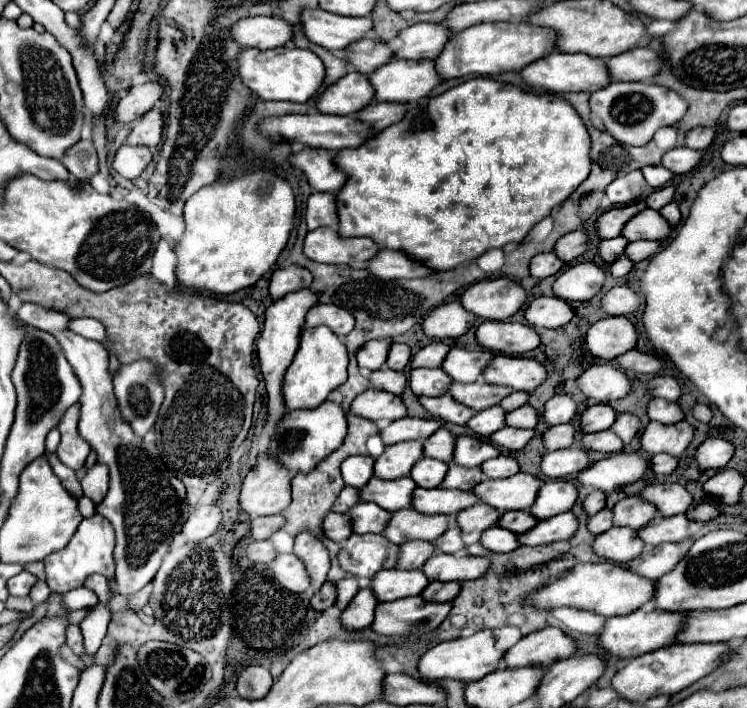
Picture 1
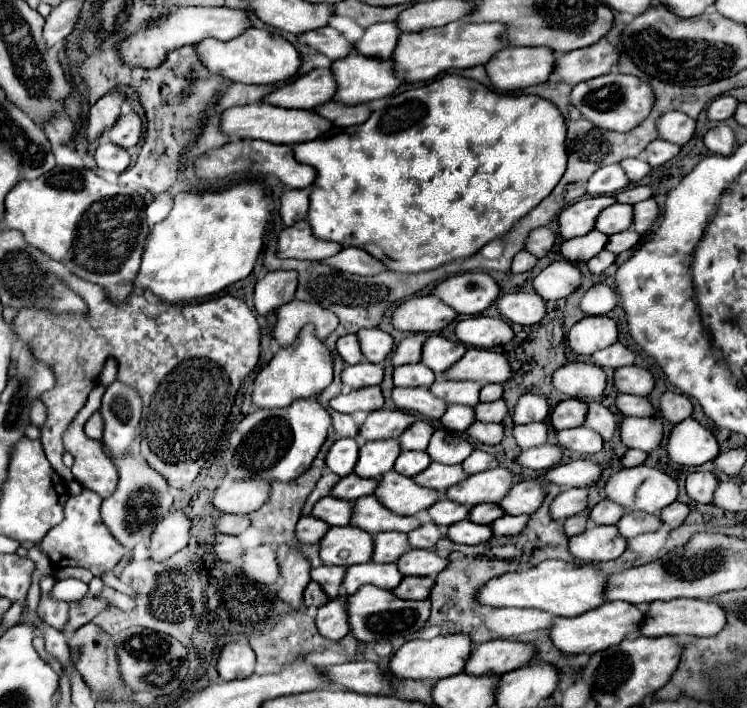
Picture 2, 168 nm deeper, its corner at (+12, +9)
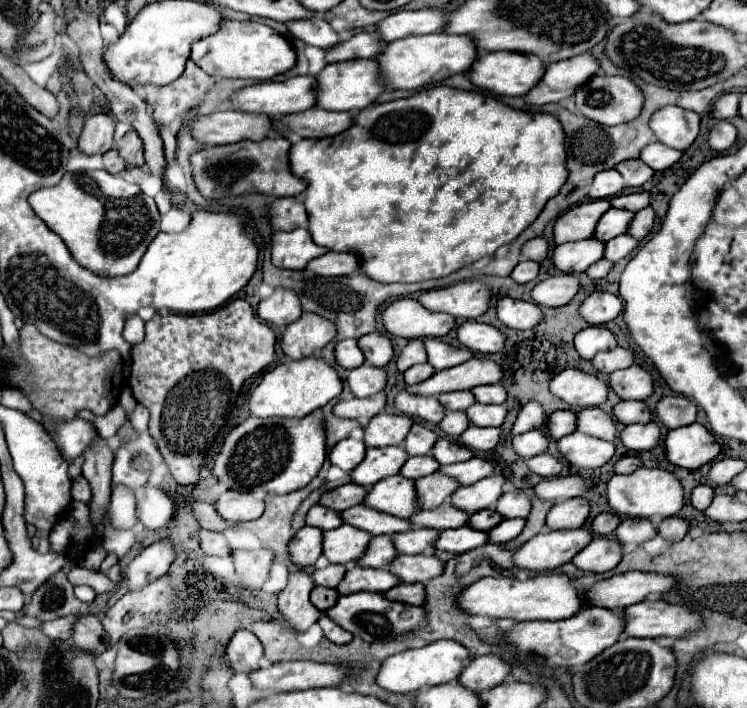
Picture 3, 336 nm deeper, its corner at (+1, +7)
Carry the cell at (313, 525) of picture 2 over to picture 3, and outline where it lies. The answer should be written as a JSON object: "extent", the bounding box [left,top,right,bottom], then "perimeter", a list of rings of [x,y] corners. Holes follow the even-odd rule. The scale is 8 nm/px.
{"extent":[287,526,323,568],"perimeter":[[[303,526],[287,546],[291,562],[297,564],[299,568],[313,566],[321,556],[321,542],[323,542],[323,532],[319,528]]]}

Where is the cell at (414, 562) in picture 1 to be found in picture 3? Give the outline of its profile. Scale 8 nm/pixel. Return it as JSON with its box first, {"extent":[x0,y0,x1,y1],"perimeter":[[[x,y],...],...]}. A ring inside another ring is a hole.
{"extent":[353,536,397,568],"perimeter":[[[373,536],[363,558],[359,558],[359,562],[353,562],[353,564],[363,568],[375,568],[373,564],[389,564],[395,556],[397,552],[389,536]]]}

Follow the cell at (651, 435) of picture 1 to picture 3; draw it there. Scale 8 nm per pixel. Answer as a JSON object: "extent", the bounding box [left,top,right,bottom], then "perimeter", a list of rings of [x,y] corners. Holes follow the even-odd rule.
{"extent":[619,422,659,452],"perimeter":[[[655,422],[649,424],[631,424],[625,426],[619,434],[623,446],[627,450],[635,450],[635,452],[643,452],[643,450],[651,450],[655,448],[655,444],[659,442],[659,426]]]}

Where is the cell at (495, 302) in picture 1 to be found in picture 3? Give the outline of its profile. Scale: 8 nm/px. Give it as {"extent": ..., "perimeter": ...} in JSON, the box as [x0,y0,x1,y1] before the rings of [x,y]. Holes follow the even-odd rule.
{"extent":[417,280,489,320],"perimeter":[[[477,280],[457,282],[447,288],[423,292],[417,300],[431,312],[447,312],[459,320],[481,316],[489,308],[489,288]]]}

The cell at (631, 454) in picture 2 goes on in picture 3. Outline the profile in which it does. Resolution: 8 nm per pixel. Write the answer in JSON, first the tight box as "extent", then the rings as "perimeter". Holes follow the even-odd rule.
{"extent":[615,456,641,474],"perimeter":[[[625,456],[625,458],[621,458],[621,460],[617,460],[615,462],[615,472],[617,474],[631,474],[631,472],[635,472],[637,468],[641,466],[641,460],[637,458],[637,456]]]}

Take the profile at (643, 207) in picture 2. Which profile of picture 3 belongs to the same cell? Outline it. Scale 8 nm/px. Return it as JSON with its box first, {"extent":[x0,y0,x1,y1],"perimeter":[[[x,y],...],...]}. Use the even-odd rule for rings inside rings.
{"extent":[627,206,655,240],"perimeter":[[[647,206],[647,208],[639,210],[639,212],[635,212],[635,216],[633,216],[631,226],[627,228],[627,232],[629,232],[633,238],[643,240],[643,238],[649,234],[649,230],[653,228],[653,220],[655,220],[655,212],[653,212],[651,206]]]}

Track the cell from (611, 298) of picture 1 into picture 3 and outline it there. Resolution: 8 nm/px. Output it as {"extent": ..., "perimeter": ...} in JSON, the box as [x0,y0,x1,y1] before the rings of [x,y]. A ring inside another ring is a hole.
{"extent":[579,292,623,326],"perimeter":[[[593,292],[579,306],[579,314],[589,326],[603,326],[617,318],[621,310],[623,310],[621,298],[617,298],[611,292]]]}

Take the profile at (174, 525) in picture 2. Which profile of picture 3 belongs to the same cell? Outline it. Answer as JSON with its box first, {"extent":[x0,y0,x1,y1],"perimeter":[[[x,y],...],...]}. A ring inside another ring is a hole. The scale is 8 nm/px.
{"extent":[123,540,175,592],"perimeter":[[[161,540],[161,542],[155,542],[147,548],[143,548],[131,562],[129,566],[125,568],[123,572],[123,586],[125,590],[133,592],[133,590],[139,590],[143,588],[145,584],[153,582],[155,578],[161,578],[171,562],[175,560],[175,548],[169,540]]]}

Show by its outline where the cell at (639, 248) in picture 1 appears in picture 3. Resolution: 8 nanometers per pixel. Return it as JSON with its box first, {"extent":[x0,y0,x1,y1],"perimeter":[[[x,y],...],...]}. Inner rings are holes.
{"extent":[603,234,639,262],"perimeter":[[[621,234],[621,236],[605,242],[605,254],[603,254],[603,256],[605,256],[609,262],[617,262],[617,260],[625,258],[625,256],[627,256],[631,250],[635,250],[637,246],[639,246],[639,240],[635,240],[635,238],[629,236],[629,234]]]}

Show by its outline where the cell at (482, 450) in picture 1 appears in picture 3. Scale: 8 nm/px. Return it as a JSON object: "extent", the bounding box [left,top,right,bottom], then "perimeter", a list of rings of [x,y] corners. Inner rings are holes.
{"extent":[431,438,473,464],"perimeter":[[[441,438],[441,440],[437,440],[435,448],[431,450],[431,456],[435,456],[435,460],[439,464],[455,464],[455,462],[469,460],[473,454],[471,454],[471,450],[467,446],[459,444],[457,440]]]}

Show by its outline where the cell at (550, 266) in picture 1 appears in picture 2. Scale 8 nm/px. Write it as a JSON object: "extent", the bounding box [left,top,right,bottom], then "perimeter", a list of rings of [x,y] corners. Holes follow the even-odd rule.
{"extent":[512,250,538,274],"perimeter":[[[522,250],[522,252],[518,252],[518,254],[514,256],[512,272],[514,272],[514,274],[518,274],[518,272],[528,272],[528,270],[532,270],[532,268],[536,266],[536,262],[538,262],[536,256],[532,256],[528,250]]]}

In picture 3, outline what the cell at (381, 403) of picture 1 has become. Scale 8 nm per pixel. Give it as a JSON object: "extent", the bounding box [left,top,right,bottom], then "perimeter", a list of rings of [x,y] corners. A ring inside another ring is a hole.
{"extent":[333,392,385,418],"perimeter":[[[379,392],[371,398],[351,398],[351,400],[343,400],[337,402],[333,412],[339,418],[373,418],[377,416],[381,410],[385,408],[385,392]]]}

